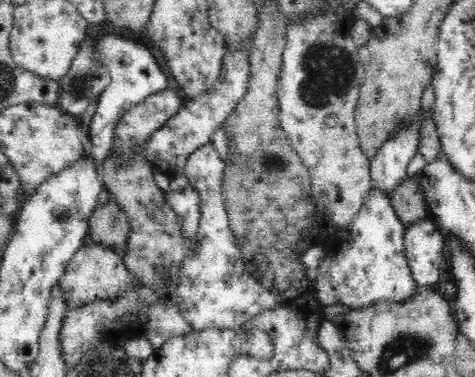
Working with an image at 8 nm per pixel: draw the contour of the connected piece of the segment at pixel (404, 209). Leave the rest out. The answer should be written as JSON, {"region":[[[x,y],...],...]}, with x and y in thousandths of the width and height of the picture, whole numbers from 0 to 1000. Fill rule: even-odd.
{"region":[[[855,469],[842,491],[823,504],[819,523],[853,602],[897,578],[899,541],[882,488],[869,469]]]}

